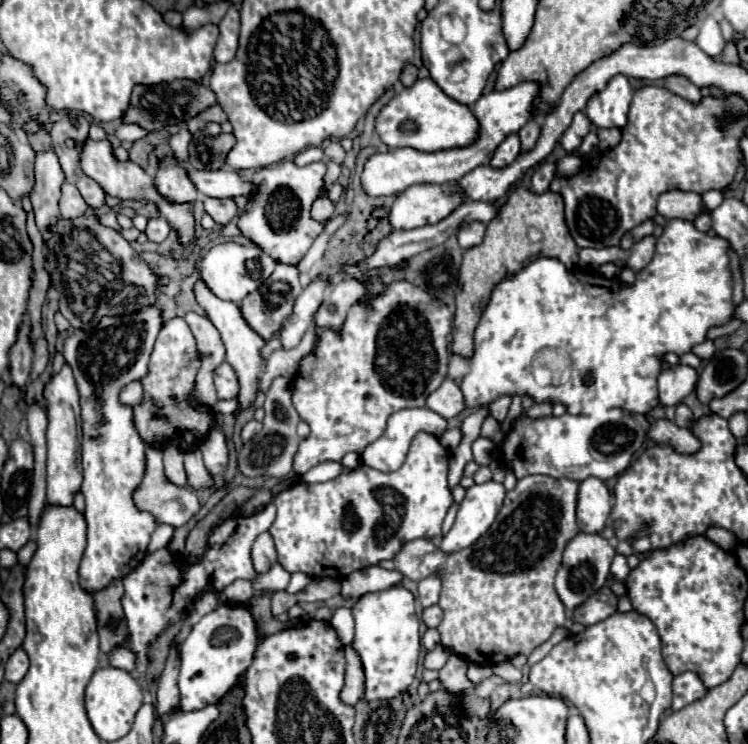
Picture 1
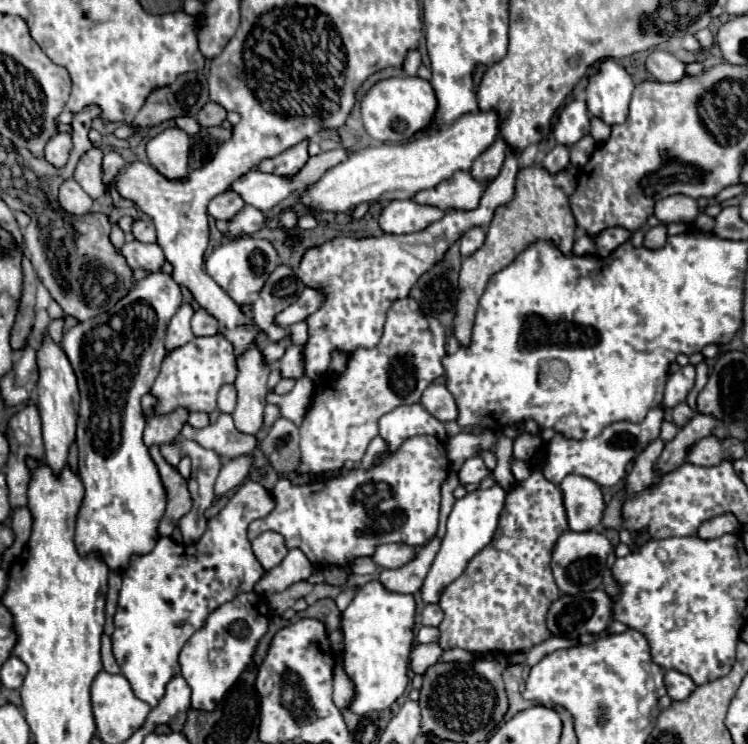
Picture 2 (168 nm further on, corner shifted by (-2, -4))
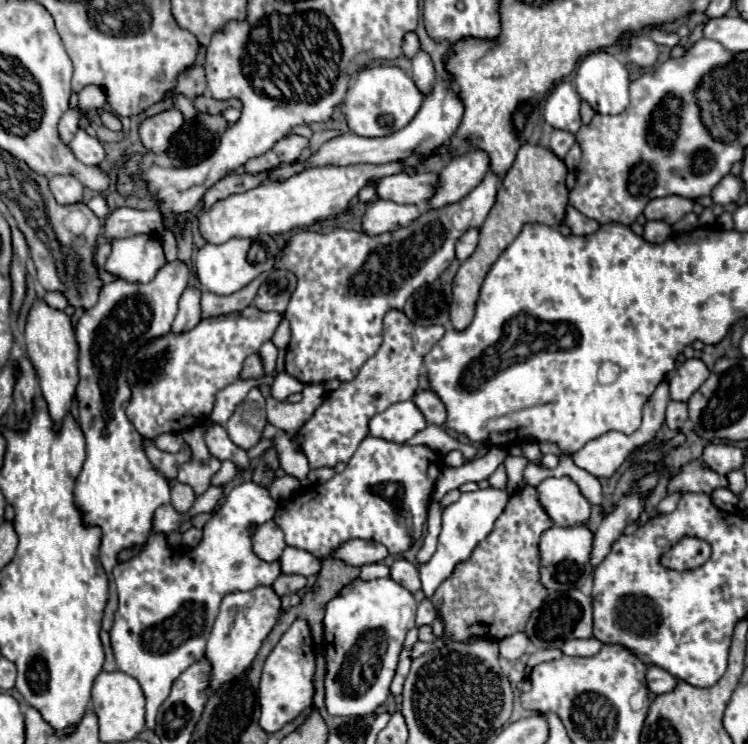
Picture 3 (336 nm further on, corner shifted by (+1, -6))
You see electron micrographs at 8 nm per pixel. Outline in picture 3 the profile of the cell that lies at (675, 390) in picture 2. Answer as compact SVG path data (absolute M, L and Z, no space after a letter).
M688 359L668 377L670 399L688 401L690 395L708 379L708 375L710 371L700 359Z

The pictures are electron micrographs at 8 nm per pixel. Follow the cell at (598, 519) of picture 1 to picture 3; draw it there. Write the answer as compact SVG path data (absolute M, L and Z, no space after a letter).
M570 477L544 479L536 489L542 507L546 509L554 525L574 527L586 523L592 513L590 501L582 495L580 487Z

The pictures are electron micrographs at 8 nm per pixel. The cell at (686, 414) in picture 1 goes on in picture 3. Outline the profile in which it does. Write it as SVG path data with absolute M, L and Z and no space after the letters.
M670 401L666 409L666 425L670 429L680 429L688 421L688 405Z

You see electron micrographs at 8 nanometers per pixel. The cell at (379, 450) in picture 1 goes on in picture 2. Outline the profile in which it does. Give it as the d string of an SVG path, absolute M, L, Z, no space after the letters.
M399 405L391 413L385 413L379 419L379 435L389 443L389 451L395 451L405 439L415 435L433 435L439 441L445 441L445 425L431 417L423 405Z

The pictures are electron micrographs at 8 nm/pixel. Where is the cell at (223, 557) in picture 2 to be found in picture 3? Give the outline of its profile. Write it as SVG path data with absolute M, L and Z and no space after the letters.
M252 481L236 485L220 509L212 515L212 519L202 529L202 541L190 551L176 551L168 545L164 533L152 533L144 549L128 561L122 561L114 567L114 581L118 587L118 609L114 615L114 625L110 629L112 649L116 657L116 665L120 671L134 677L146 697L146 727L154 727L154 719L158 707L170 695L170 687L174 679L186 671L192 663L204 657L206 639L212 631L212 623L218 615L218 607L228 593L256 589L258 585L272 585L280 575L278 563L264 563L252 551L250 543L250 525L266 523L274 517L278 503L270 497L266 487L260 487Z

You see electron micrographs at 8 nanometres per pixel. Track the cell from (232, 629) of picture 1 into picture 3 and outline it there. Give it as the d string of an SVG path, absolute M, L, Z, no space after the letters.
M256 587L256 591L232 593L222 599L220 613L214 621L206 645L206 659L212 665L208 677L210 695L214 695L224 683L232 681L236 675L244 673L250 667L258 649L262 647L262 641L272 631L278 615L280 615L280 597L272 591L272 587Z

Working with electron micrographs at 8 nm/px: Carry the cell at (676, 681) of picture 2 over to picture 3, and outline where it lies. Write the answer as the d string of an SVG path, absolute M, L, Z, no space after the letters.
M652 665L648 667L648 673L646 673L646 681L648 681L648 689L654 691L656 695L662 695L662 693L670 693L676 689L678 685L678 679L672 677L668 671Z

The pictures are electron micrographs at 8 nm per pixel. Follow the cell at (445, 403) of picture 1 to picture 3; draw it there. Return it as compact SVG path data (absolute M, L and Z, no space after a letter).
M426 389L426 391L418 391L412 401L416 403L416 407L422 411L422 415L426 417L428 423L434 423L434 425L444 425L446 423L446 407L442 403L442 399Z

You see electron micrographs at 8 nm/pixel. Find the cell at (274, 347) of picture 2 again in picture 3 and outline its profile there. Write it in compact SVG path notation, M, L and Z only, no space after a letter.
M256 353L256 355L250 355L246 361L244 361L244 371L240 377L248 379L248 377L260 377L264 373L264 365L262 365L262 357Z

